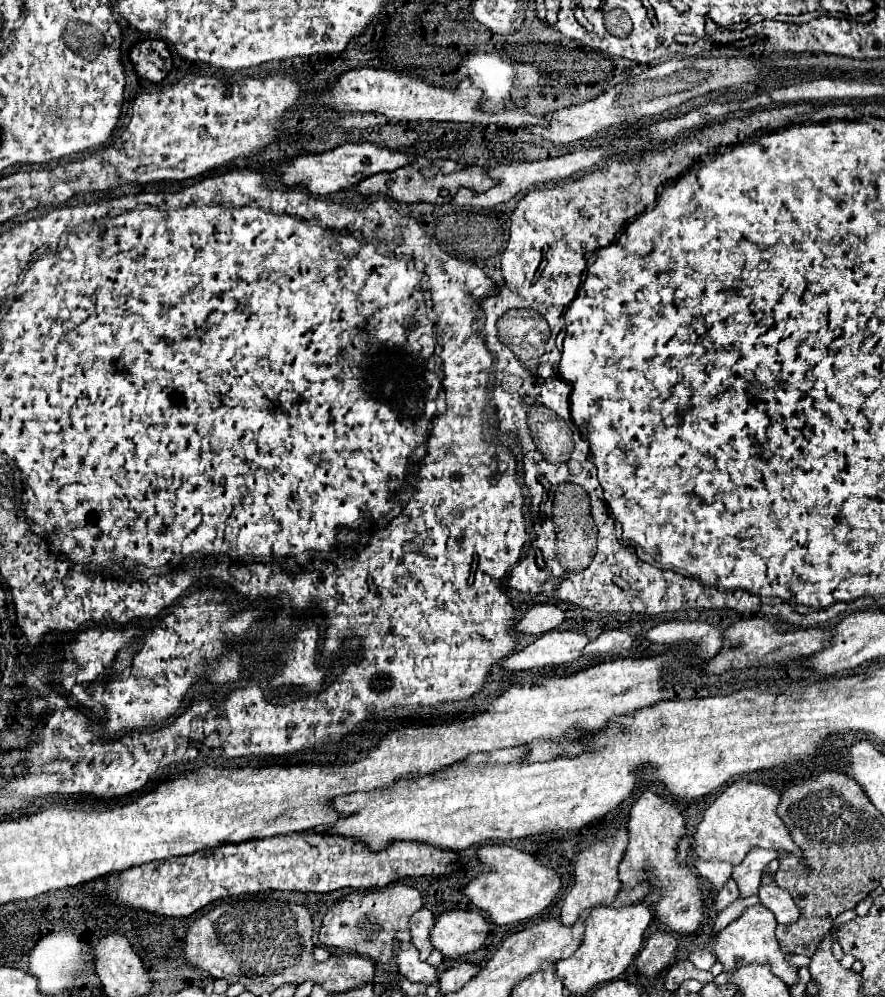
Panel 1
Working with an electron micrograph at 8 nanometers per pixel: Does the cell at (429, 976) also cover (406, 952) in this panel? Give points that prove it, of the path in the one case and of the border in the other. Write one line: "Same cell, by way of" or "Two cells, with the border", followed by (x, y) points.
Same cell, by way of (416, 966)

